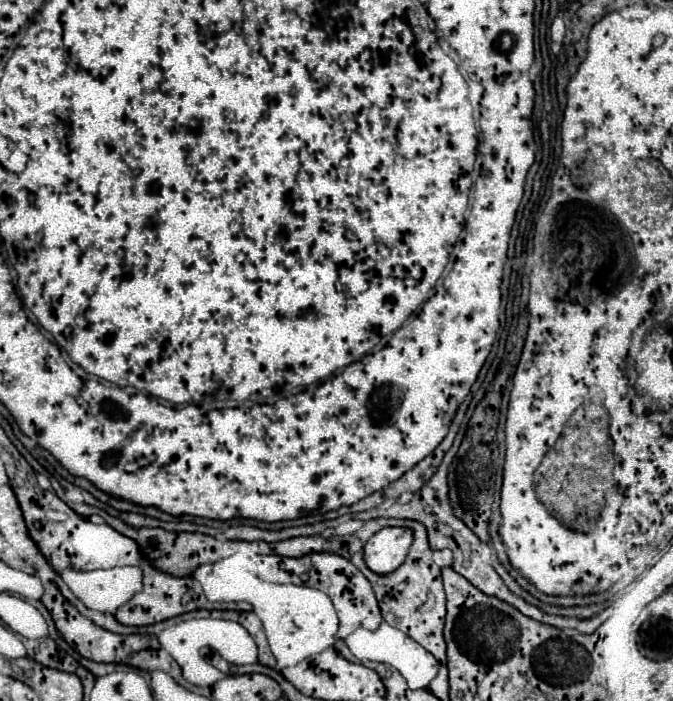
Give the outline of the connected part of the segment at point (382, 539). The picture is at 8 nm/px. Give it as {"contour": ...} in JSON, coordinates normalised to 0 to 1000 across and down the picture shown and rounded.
{"contour":[[[571,752],[541,777],[541,800],[550,815],[577,820],[588,815],[609,783],[612,757],[603,752]]]}

